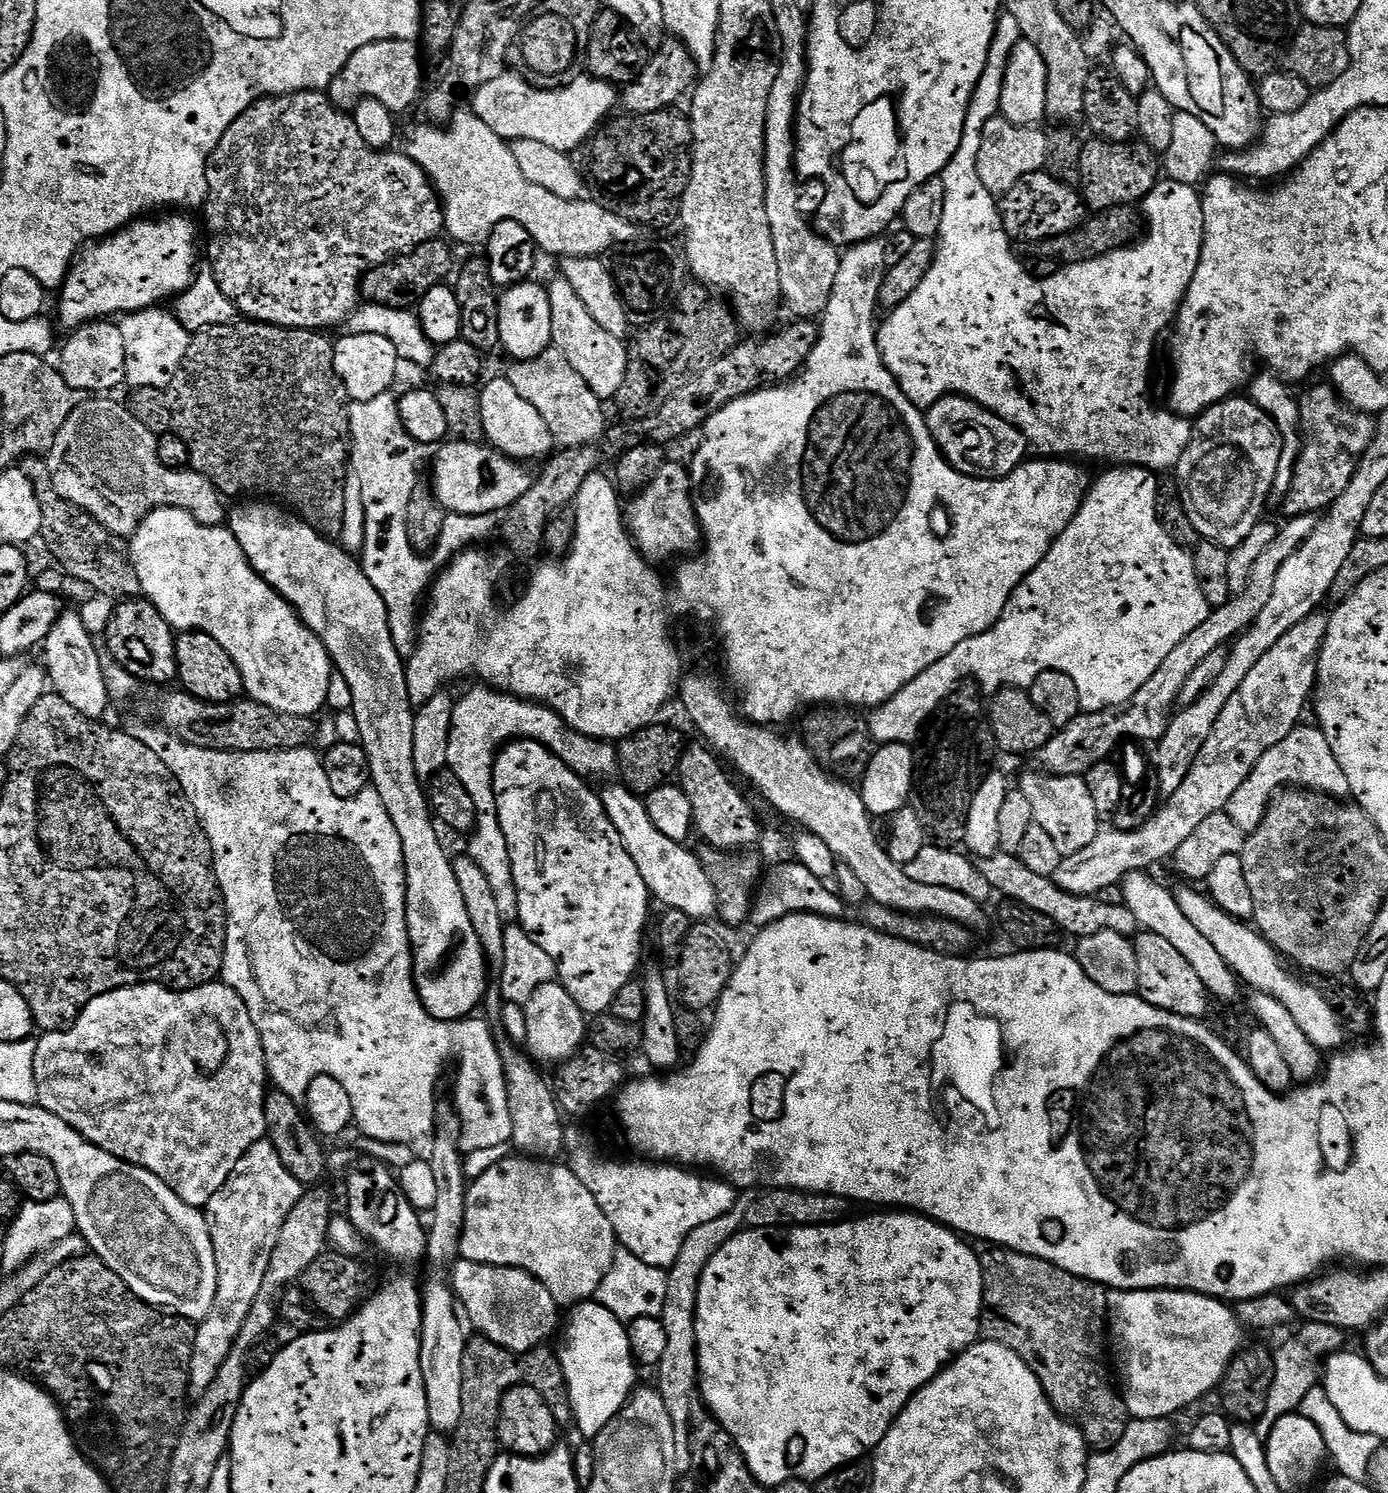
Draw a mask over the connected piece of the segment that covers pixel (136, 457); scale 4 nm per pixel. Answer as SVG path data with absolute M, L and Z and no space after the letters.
M88 398L77 403L76 409L62 422L62 430L54 438L46 453L48 476L52 479L51 491L60 499L88 512L113 537L131 537L138 525L156 508L181 508L200 524L219 528L226 520L225 501L205 476L191 470L167 468L158 458L158 436L135 420L123 403L115 404L112 398Z

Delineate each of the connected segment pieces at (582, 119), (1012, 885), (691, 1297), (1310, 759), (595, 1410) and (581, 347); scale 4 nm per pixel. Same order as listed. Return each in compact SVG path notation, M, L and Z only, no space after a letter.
M505 70L498 78L475 89L471 96L471 111L502 139L542 142L569 154L575 153L575 148L580 143L583 145L609 119L608 111L618 104L618 92L613 85L587 74L577 75L562 88L535 88L523 75Z
M1001 850L992 856L983 857L979 861L980 872L990 882L990 886L1001 897L1015 900L1022 906L1030 906L1030 910L1038 910L1038 914L1046 914L1046 918L1054 918L1061 933L1072 935L1072 938L1098 934L1099 932L1117 932L1123 936L1135 937L1138 923L1135 914L1125 904L1110 906L1099 900L1098 896L1079 896L1070 894L1056 885L1051 876L1034 874L1021 862L1019 855L1008 850Z
M737 1195L734 1206L726 1214L719 1215L714 1222L703 1223L696 1230L691 1230L686 1242L679 1251L677 1261L667 1269L668 1285L666 1286L666 1306L660 1315L666 1326L666 1351L662 1354L662 1362L656 1365L654 1375L655 1387L662 1394L662 1402L666 1402L666 1414L670 1414L670 1468L676 1475L687 1475L691 1471L692 1451L689 1450L689 1418L692 1413L694 1397L698 1390L698 1366L696 1354L696 1310L697 1292L700 1276L710 1258L718 1254L722 1245L734 1238L745 1227L744 1215L746 1206L750 1206L752 1196Z
M1299 724L1277 746L1266 750L1248 780L1234 792L1234 798L1227 804L1225 813L1240 830L1251 834L1261 825L1272 799L1288 787L1316 791L1339 800L1351 795L1346 774L1342 771L1342 766L1338 765L1330 742L1318 726Z
M595 1300L575 1304L564 1320L560 1348L556 1350L572 1409L575 1427L588 1440L609 1424L627 1404L638 1381L625 1323Z
M556 278L553 284L547 285L547 290L554 347L566 354L566 362L570 362L570 366L582 374L582 382L586 382L596 396L614 398L618 390L622 390L622 382L626 382L628 349L625 341L614 334L606 334L606 330L602 330L602 326L590 318L590 310L582 306L582 298L578 298L570 282Z

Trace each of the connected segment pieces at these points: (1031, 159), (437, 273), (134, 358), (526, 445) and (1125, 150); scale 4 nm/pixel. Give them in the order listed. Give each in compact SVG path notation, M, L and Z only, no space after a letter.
M996 115L986 122L982 130L982 150L978 150L978 178L982 178L982 186L999 198L1018 182L1018 178L1026 178L1026 174L1041 171L1048 162L1048 132L1040 126L1015 124L1005 116Z
M444 238L427 240L419 244L411 252L405 252L391 262L377 264L364 273L360 282L361 297L367 303L381 304L391 308L415 309L430 290L441 287L452 268L452 252L449 241Z
M163 307L143 308L127 313L118 324L122 334L124 376L132 388L158 388L166 390L189 350L192 334L178 322L175 313Z
M507 378L490 381L485 388L479 389L479 394L484 440L496 451L521 462L543 461L553 451L554 441L546 422L542 422L538 410L534 410L534 406L530 406L526 398L522 398L522 394L510 386Z
M1092 138L1082 147L1080 183L1084 203L1093 213L1123 204L1139 205L1154 190L1162 176L1162 160L1149 144Z

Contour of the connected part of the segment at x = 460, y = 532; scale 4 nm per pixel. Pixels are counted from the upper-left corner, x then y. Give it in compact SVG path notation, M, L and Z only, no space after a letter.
M387 392L384 393L370 401L351 401L348 407L348 421L350 422L351 434L349 436L350 441L350 451L349 451L349 465L350 470L347 478L344 480L344 485L346 486L345 493L345 509L343 510L343 522L342 522L342 534L339 538L339 543L341 548L345 552L348 552L352 555L360 554L361 568L366 574L366 578L370 579L370 582L374 585L374 590L377 590L378 594L381 594L382 600L386 602L388 621L391 622L391 634L394 638L395 649L398 650L400 656L408 657L412 653L412 649L415 648L415 642L418 638L418 617L420 614L420 609L418 606L422 604L422 599L425 597L425 594L429 591L429 588L432 586L435 581L436 576L444 570L451 563L453 557L460 555L466 549L473 547L477 541L484 541L493 531L497 531L499 527L500 520L499 517L492 513L490 515L458 515L456 513L449 513L445 515L442 534L439 535L439 540L435 544L434 548L429 553L418 553L413 549L413 544L409 540L409 524L406 522L407 519L407 507L410 504L410 495L413 493L414 486L418 482L418 477L416 466L420 460L418 451L420 451L419 444L416 443L416 440L410 438L408 434L405 433L404 427L401 424L400 418L400 407L397 397L393 393Z

